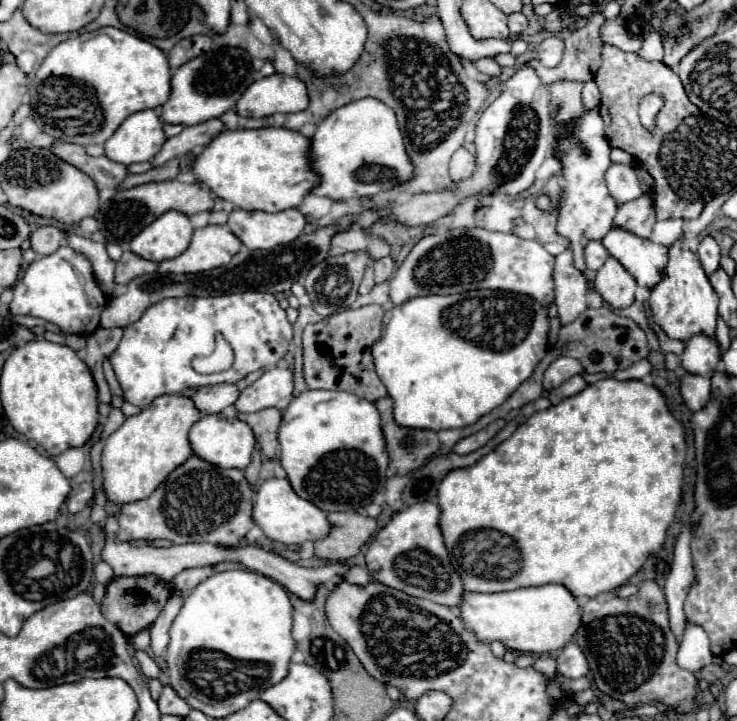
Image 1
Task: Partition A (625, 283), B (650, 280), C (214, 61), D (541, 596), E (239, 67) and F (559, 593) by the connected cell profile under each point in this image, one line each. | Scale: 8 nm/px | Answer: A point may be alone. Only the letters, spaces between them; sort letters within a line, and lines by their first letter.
A
B
C E
D F

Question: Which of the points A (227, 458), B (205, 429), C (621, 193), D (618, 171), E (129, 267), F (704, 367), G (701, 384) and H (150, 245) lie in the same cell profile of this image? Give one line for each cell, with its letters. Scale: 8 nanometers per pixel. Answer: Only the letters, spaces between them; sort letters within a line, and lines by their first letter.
A B
C D
E
F
G
H

